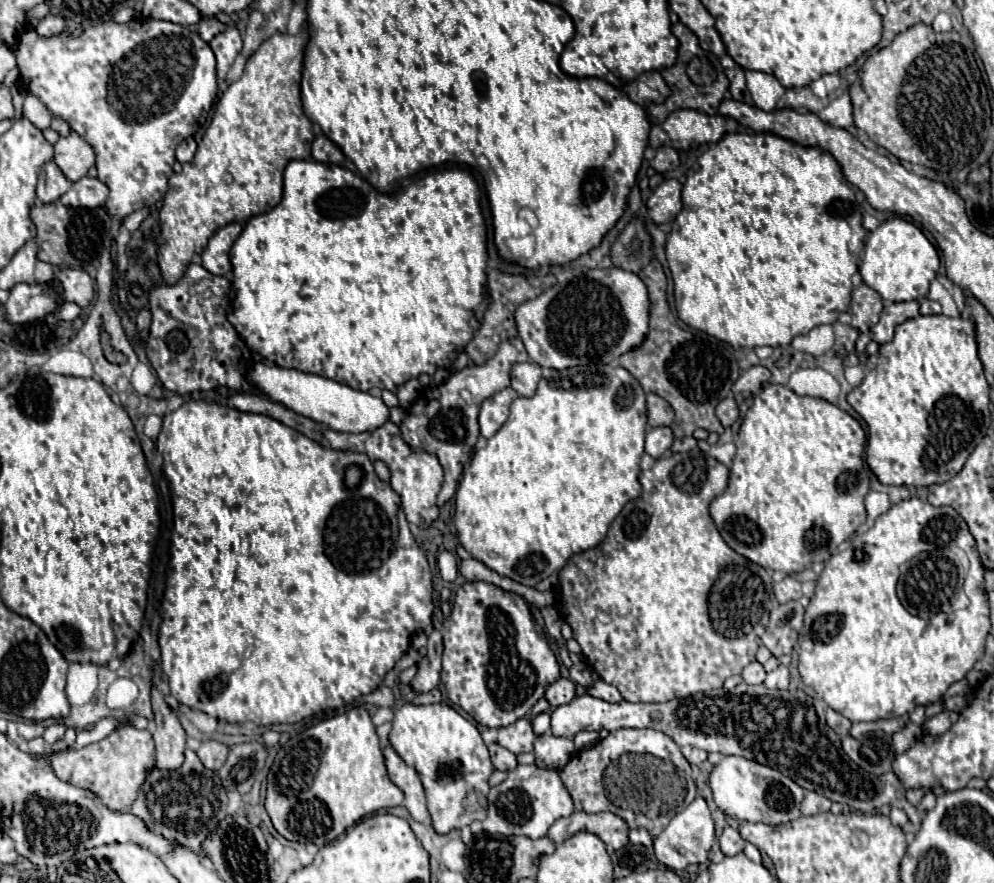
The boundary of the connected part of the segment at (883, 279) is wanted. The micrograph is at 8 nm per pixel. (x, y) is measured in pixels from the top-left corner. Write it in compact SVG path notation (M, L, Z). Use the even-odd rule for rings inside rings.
M892 217L884 221L878 229L868 233L864 257L860 263L860 275L868 287L882 295L882 299L912 301L926 297L928 285L936 277L938 267L938 251L926 239L926 235L914 223L902 217Z

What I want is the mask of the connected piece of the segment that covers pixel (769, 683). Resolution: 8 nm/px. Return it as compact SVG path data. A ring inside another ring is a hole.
M780 665L776 671L768 673L764 685L766 685L768 689L788 689L788 679L790 679L790 677L788 677L788 667Z

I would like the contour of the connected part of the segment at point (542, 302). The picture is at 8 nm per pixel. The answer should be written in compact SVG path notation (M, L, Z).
M588 269L568 283L556 283L532 301L522 303L516 313L516 329L528 357L550 369L578 365L612 365L620 355L636 349L646 333L650 319L650 299L644 281L630 271Z

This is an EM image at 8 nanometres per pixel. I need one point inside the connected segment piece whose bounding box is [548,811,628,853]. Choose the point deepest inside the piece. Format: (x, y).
(610, 828)

